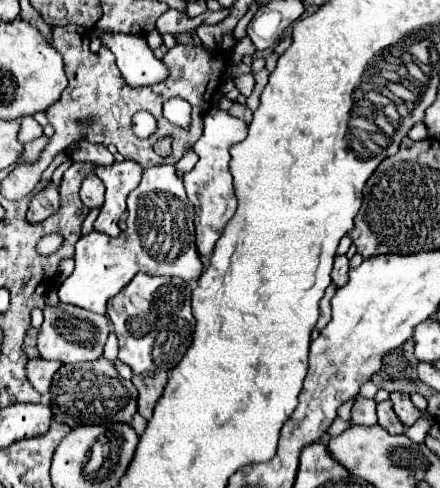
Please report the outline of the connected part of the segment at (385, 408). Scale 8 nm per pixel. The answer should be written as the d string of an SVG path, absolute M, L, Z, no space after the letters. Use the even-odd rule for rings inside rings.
M382 401L378 403L378 425L382 425L388 433L404 433L404 425L398 419L398 415L392 409L392 401Z

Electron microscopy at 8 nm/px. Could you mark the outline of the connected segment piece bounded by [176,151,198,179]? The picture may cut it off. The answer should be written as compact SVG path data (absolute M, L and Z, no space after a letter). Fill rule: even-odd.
M186 151L184 157L176 163L176 173L178 173L178 177L182 179L184 173L188 173L188 171L196 165L196 161L198 161L198 155L196 155L194 151Z

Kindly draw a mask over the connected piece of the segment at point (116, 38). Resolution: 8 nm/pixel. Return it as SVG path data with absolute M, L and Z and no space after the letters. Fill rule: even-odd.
M98 33L98 39L108 47L130 87L152 85L164 81L168 69L160 59L154 57L142 35L124 35L124 33Z

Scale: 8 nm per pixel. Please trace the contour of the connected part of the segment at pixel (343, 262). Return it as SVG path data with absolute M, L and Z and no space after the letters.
M338 255L334 261L334 269L332 269L332 281L342 287L348 281L348 259L346 255Z

